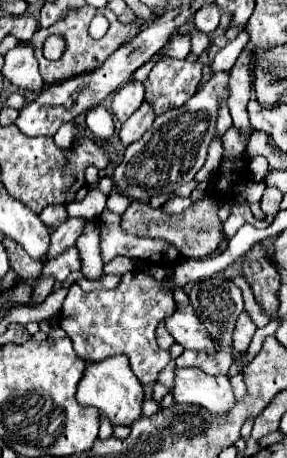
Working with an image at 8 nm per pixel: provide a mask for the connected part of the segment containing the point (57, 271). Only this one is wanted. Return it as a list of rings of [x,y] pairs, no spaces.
[[[75,246],[69,248],[60,254],[60,258],[56,258],[56,262],[44,262],[44,270],[42,270],[42,276],[50,276],[54,274],[56,280],[64,282],[70,273],[74,271],[80,271],[80,260],[78,256],[78,250]]]

